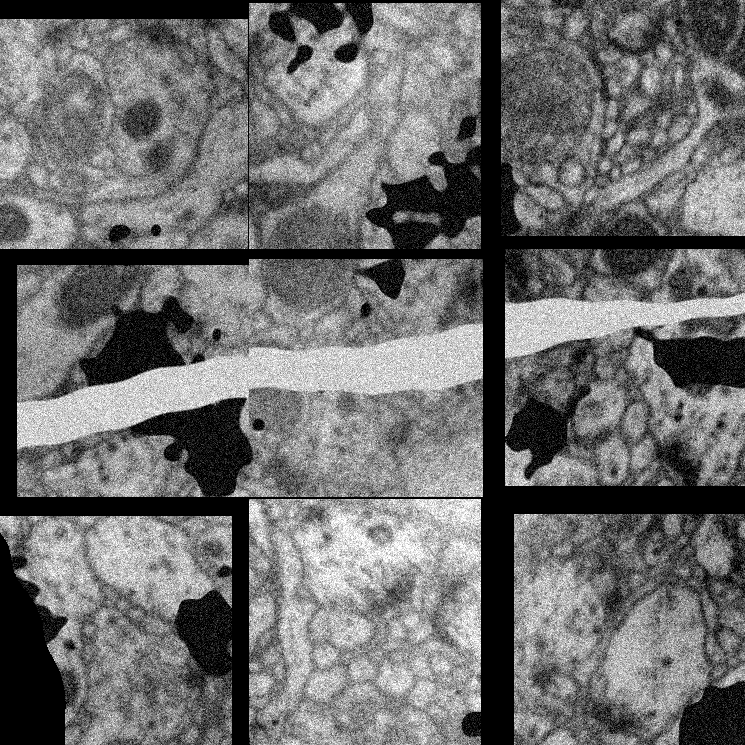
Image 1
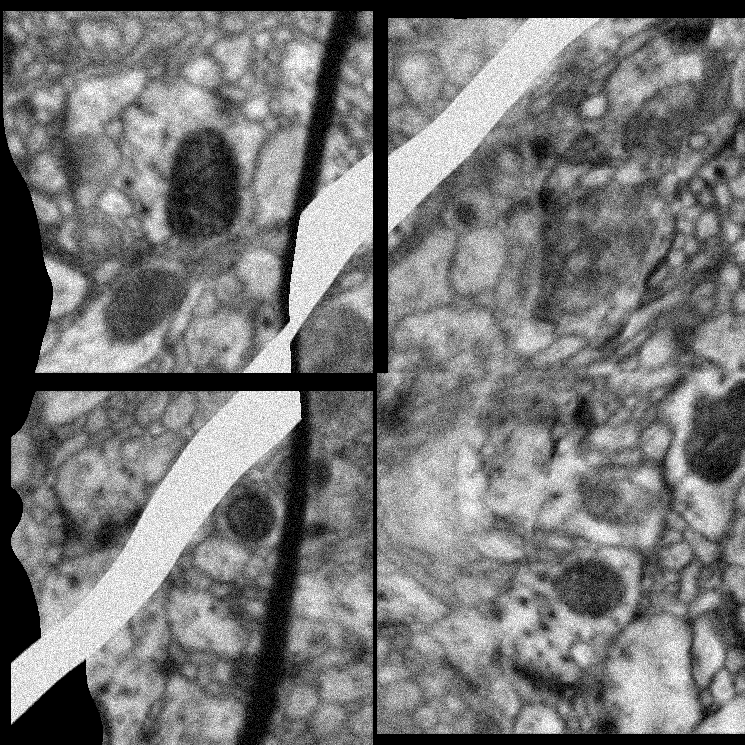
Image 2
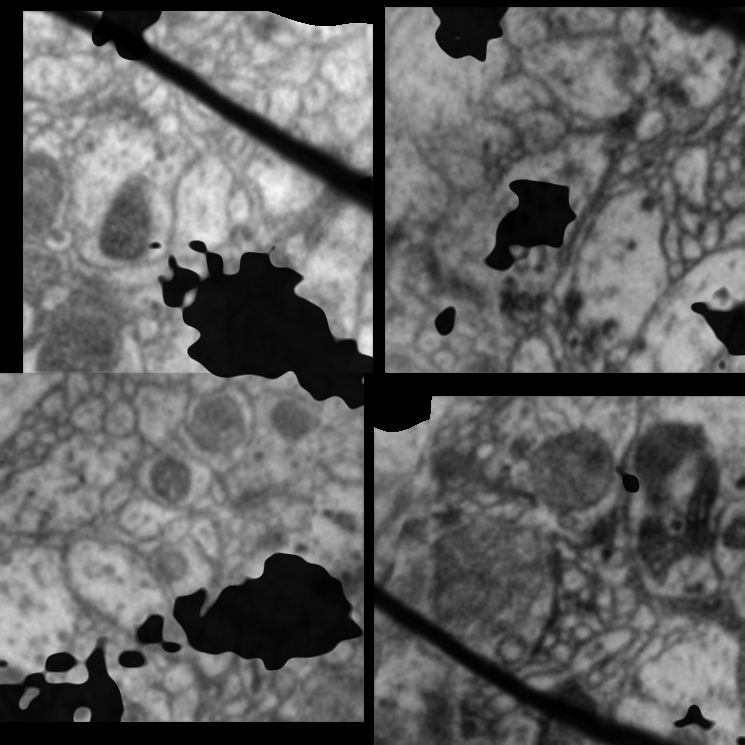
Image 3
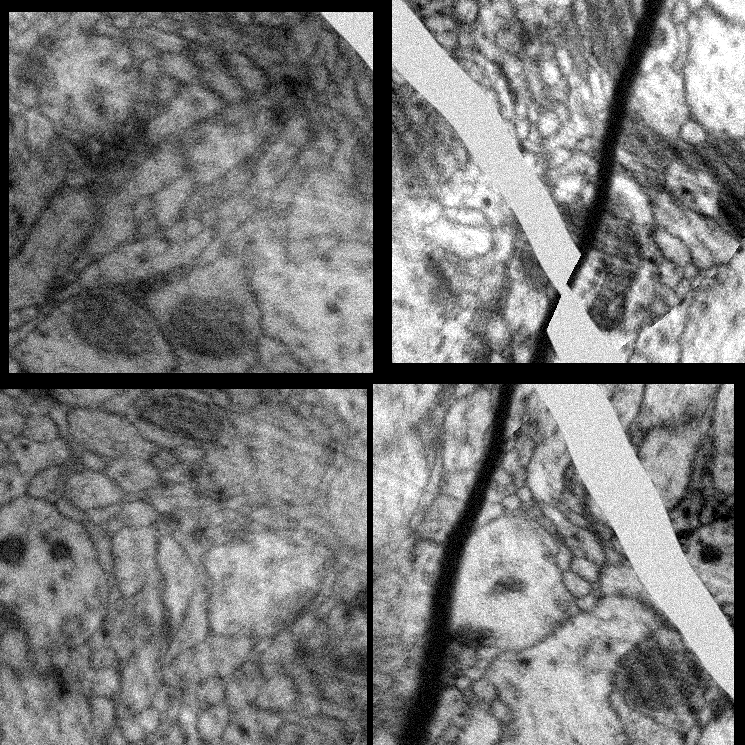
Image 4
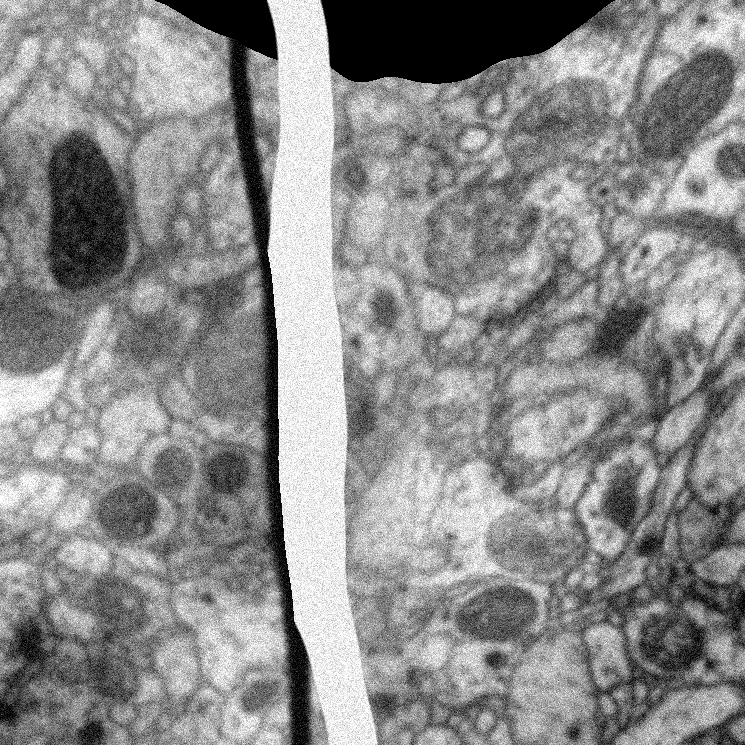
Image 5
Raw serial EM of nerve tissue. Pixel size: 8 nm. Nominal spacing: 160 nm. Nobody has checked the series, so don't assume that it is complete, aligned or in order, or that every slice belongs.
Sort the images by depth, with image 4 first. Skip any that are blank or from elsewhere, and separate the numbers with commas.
4, 1, 3, 2, 5

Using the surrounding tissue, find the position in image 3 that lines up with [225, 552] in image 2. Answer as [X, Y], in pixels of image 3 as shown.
[145, 511]

